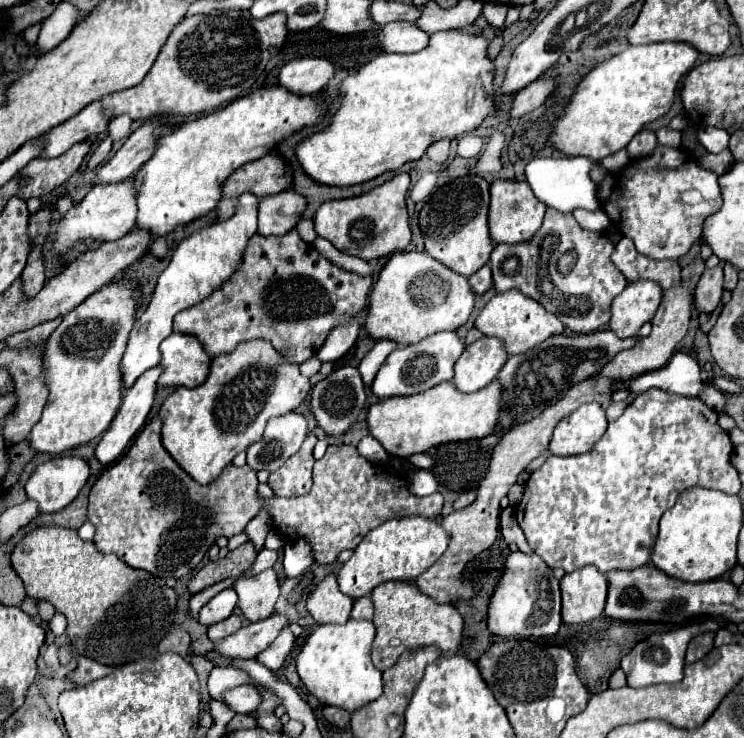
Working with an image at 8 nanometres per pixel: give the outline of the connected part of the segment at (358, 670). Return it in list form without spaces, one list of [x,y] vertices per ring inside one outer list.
[[[348,620],[346,624],[318,626],[306,640],[302,652],[296,658],[296,670],[302,684],[322,704],[336,706],[354,712],[368,702],[374,702],[382,694],[382,672],[374,668],[370,660],[374,640],[372,620]]]

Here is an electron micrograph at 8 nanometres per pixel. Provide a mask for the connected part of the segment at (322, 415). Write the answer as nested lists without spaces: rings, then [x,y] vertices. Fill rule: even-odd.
[[[356,364],[336,368],[328,378],[320,380],[310,392],[310,412],[318,428],[322,428],[328,436],[344,436],[354,424],[356,412],[362,412],[364,406],[366,406],[366,392]]]

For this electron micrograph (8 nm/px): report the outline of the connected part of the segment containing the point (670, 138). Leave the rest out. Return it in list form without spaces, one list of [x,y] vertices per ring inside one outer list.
[[[660,128],[656,132],[658,144],[660,146],[668,146],[668,148],[680,148],[682,143],[682,133],[670,128]]]

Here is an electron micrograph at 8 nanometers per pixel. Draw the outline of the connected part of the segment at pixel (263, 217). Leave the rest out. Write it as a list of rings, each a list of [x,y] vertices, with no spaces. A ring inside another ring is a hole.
[[[284,190],[260,198],[258,204],[258,234],[282,236],[290,232],[306,208],[306,198],[294,190]]]

